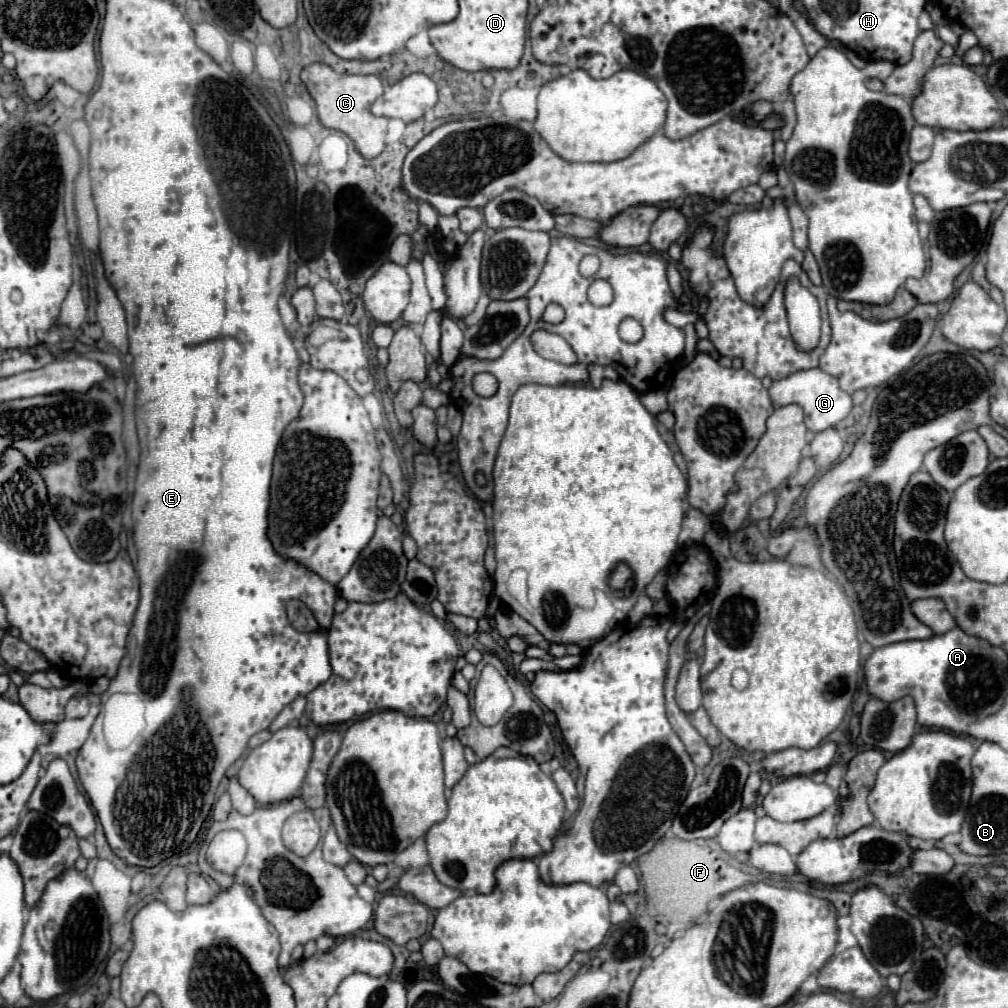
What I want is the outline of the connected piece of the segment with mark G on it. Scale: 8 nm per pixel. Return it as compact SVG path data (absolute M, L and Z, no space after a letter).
M808 369L808 371L792 373L788 379L774 381L768 391L770 391L770 399L774 403L778 403L778 405L790 405L790 403L800 405L804 409L806 427L812 433L820 433L820 431L828 429L828 427L838 425L852 411L852 397L846 391L840 389L836 377L824 373L822 369Z

